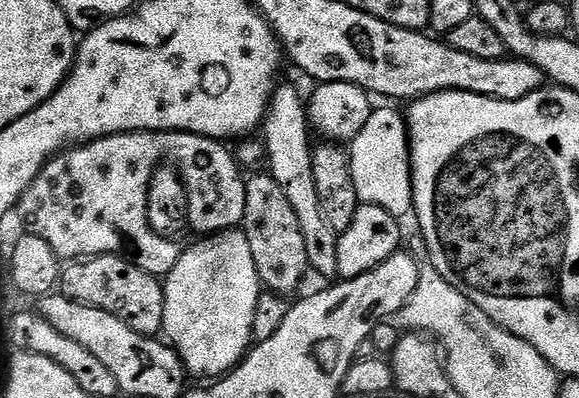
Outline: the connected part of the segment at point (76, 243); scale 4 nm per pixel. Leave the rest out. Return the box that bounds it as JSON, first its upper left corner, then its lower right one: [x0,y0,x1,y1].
[16,132,247,278]

